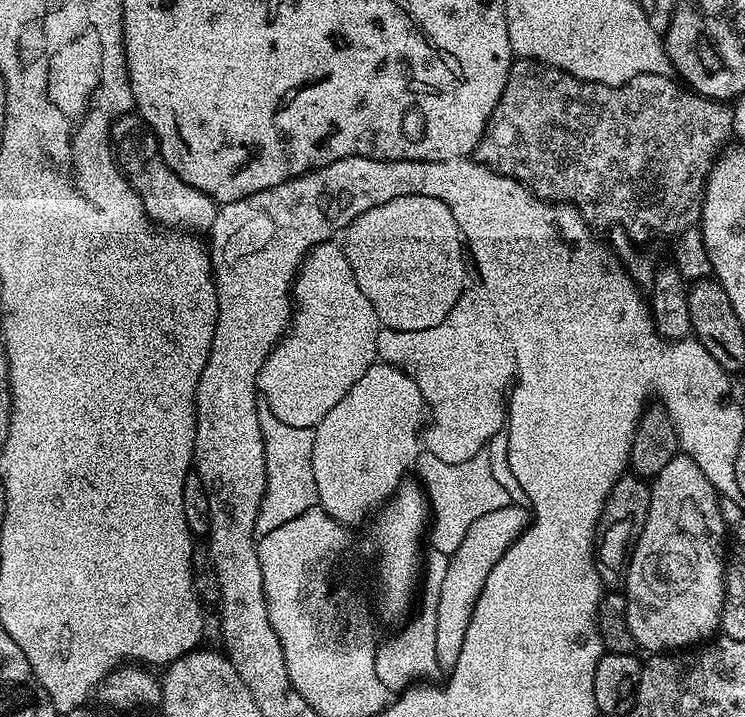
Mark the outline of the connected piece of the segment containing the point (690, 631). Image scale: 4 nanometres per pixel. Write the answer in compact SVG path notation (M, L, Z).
M678 454L658 475L651 477L650 514L646 526L632 551L628 567L626 595L628 598L628 625L637 645L648 654L667 654L699 645L721 631L720 615L724 600L726 567L726 525L720 509L721 495L716 487L698 470L698 462Z

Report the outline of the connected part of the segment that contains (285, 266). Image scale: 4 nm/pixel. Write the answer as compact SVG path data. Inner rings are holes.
M351 156L330 162L330 166L316 168L304 176L295 176L293 180L287 180L258 194L250 194L229 204L220 204L210 229L212 278L216 281L218 308L224 308L224 312L232 312L232 308L248 312L252 339L258 341L262 348L272 348L290 327L294 311L291 290L296 283L296 273L300 271L300 261L314 246L327 240L339 241L352 217L357 218L362 210L370 207L368 184L372 184L372 178L388 176L392 176L392 160Z

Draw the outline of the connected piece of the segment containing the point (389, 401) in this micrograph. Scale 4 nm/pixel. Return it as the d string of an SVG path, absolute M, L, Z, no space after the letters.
M372 363L315 427L312 464L329 512L357 519L383 499L415 455L425 424L425 400L418 382L395 363Z

